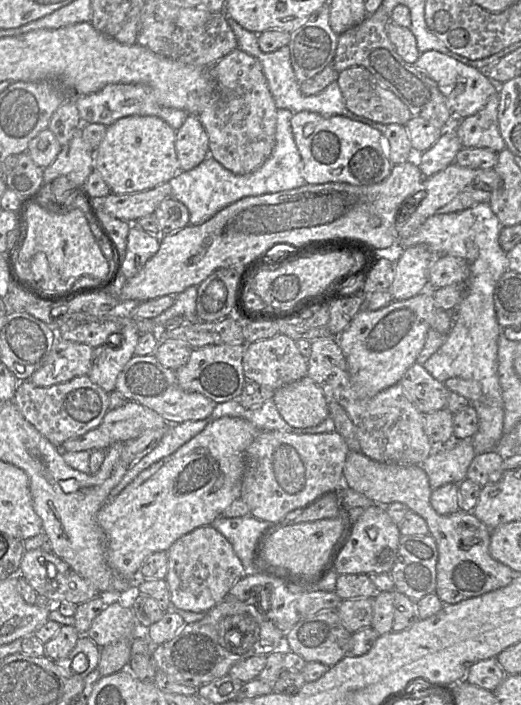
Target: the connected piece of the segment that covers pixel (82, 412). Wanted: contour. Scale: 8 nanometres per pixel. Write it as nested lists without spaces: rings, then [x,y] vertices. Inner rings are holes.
[[[87,375],[74,377],[69,381],[49,387],[36,386],[29,380],[19,381],[13,401],[23,417],[58,448],[66,440],[79,437],[97,428],[109,410],[109,393],[93,383]]]

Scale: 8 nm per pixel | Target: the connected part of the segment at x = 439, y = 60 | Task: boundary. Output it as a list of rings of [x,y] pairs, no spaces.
[[[435,50],[420,53],[414,65],[436,82],[447,99],[454,118],[459,120],[477,113],[486,104],[490,95],[498,92],[499,85],[495,84],[485,71],[467,66]]]

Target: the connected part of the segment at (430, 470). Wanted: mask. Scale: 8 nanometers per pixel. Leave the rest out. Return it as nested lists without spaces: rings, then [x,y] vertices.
[[[453,439],[436,449],[421,463],[432,490],[448,483],[460,484],[476,454],[472,439]]]

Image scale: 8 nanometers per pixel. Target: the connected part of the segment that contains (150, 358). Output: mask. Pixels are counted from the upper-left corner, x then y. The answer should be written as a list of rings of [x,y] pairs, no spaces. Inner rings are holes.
[[[134,355],[119,373],[116,391],[127,401],[137,402],[155,411],[169,425],[205,419],[216,406],[214,401],[201,393],[188,392],[180,388],[175,372],[161,365],[154,355]]]

